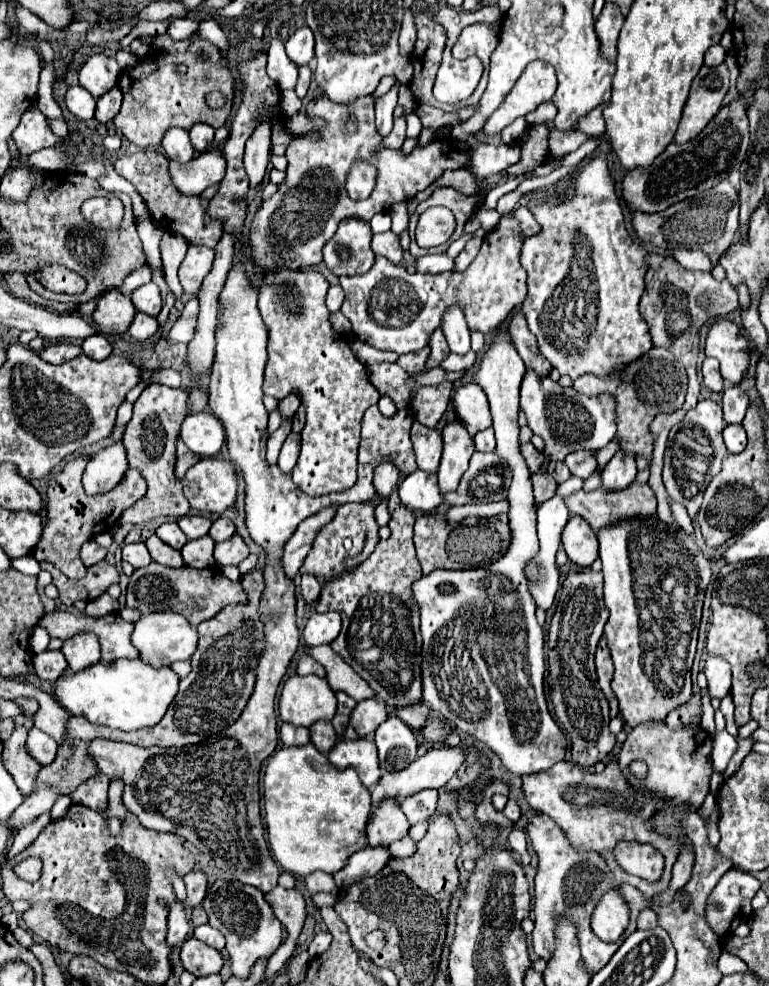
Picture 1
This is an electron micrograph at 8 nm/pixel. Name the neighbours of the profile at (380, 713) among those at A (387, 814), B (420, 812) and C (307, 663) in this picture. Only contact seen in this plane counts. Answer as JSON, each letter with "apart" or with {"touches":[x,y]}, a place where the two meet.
{"A":"apart","B":"apart","C":"apart"}

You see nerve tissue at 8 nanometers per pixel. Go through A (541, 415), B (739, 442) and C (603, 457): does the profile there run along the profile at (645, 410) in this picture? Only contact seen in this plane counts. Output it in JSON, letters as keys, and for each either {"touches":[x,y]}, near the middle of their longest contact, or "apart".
{"A":{"touches":[597,396]},"B":"apart","C":{"touches":[617,443]}}

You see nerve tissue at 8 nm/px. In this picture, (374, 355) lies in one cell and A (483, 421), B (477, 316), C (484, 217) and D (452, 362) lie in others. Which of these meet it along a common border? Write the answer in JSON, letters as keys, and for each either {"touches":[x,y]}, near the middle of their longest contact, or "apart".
{"A":"apart","B":{"touches":[375,347]},"C":"apart","D":"apart"}

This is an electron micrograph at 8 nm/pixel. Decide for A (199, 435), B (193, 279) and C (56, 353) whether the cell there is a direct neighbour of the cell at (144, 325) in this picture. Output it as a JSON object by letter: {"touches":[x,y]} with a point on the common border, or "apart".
{"A":"apart","B":"apart","C":"apart"}

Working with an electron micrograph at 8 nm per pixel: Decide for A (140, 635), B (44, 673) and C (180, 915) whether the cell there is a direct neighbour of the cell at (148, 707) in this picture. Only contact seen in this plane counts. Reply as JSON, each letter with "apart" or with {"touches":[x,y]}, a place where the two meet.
{"A":{"touches":[153,665]},"B":{"touches":[60,675]},"C":"apart"}

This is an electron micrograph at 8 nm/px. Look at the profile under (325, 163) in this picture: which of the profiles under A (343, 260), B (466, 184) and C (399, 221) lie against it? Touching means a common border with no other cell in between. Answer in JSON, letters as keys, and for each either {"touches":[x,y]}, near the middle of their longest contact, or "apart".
{"A":{"touches":[336,230]},"B":{"touches":[438,177]},"C":{"touches":[396,204]}}

